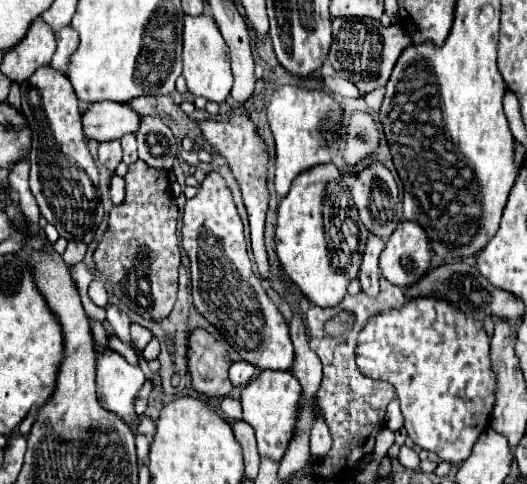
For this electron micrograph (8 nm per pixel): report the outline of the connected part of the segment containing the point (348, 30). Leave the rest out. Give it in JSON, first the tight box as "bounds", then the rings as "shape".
{"bounds":[329,18,411,94],"shape":[[[333,18],[333,44],[329,50],[329,62],[345,80],[353,82],[361,94],[369,94],[387,84],[399,52],[407,44],[411,44],[411,38],[399,24],[383,26],[377,20]]]}

